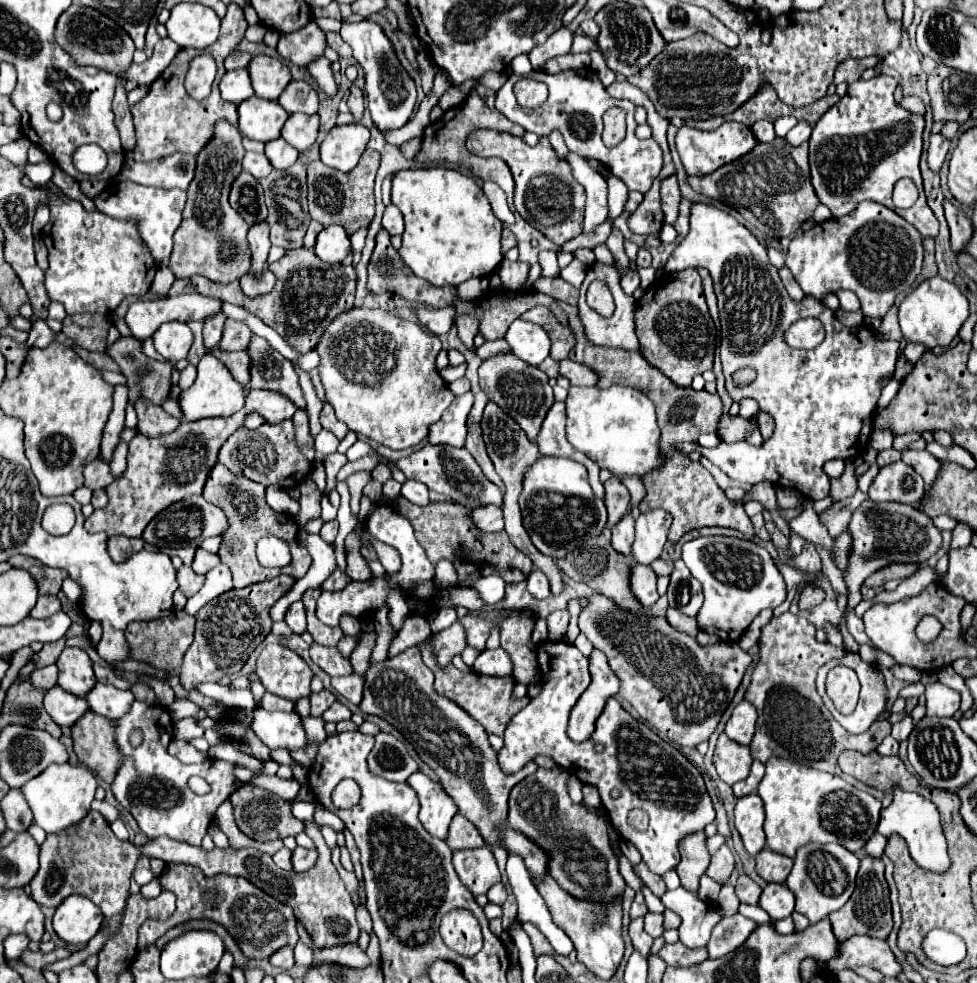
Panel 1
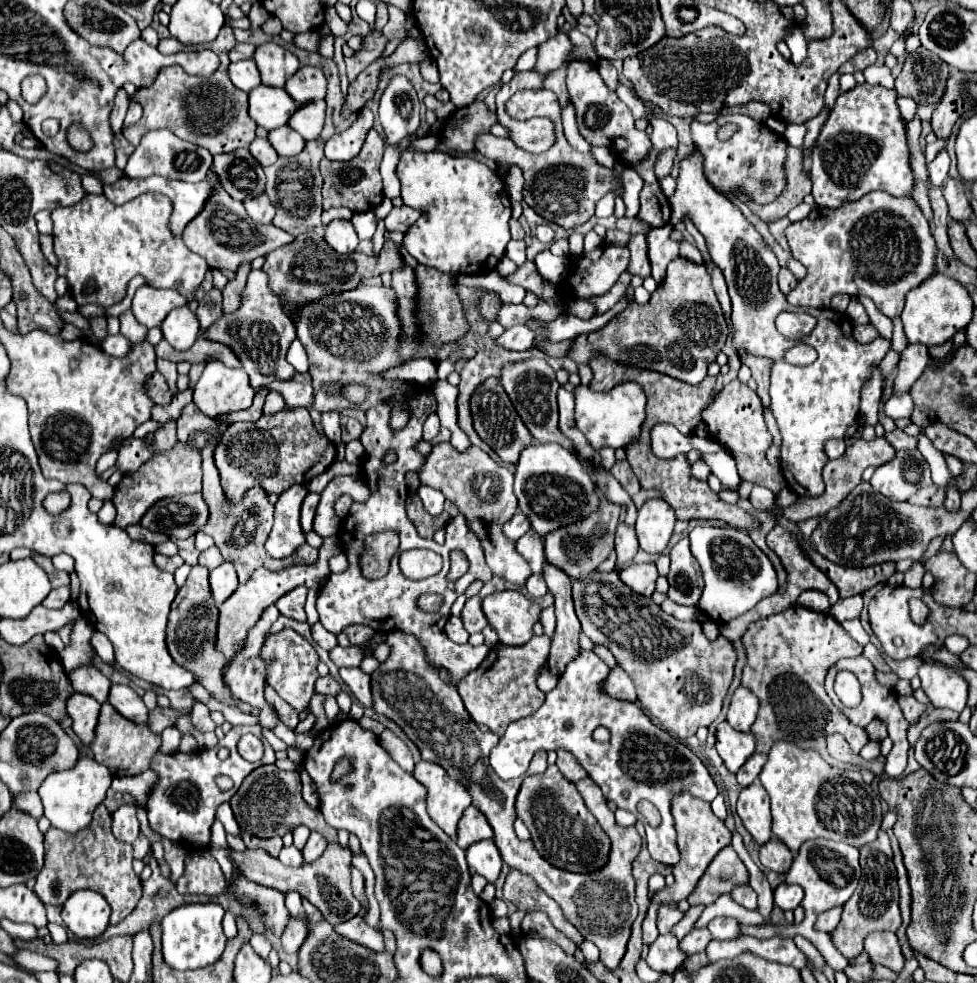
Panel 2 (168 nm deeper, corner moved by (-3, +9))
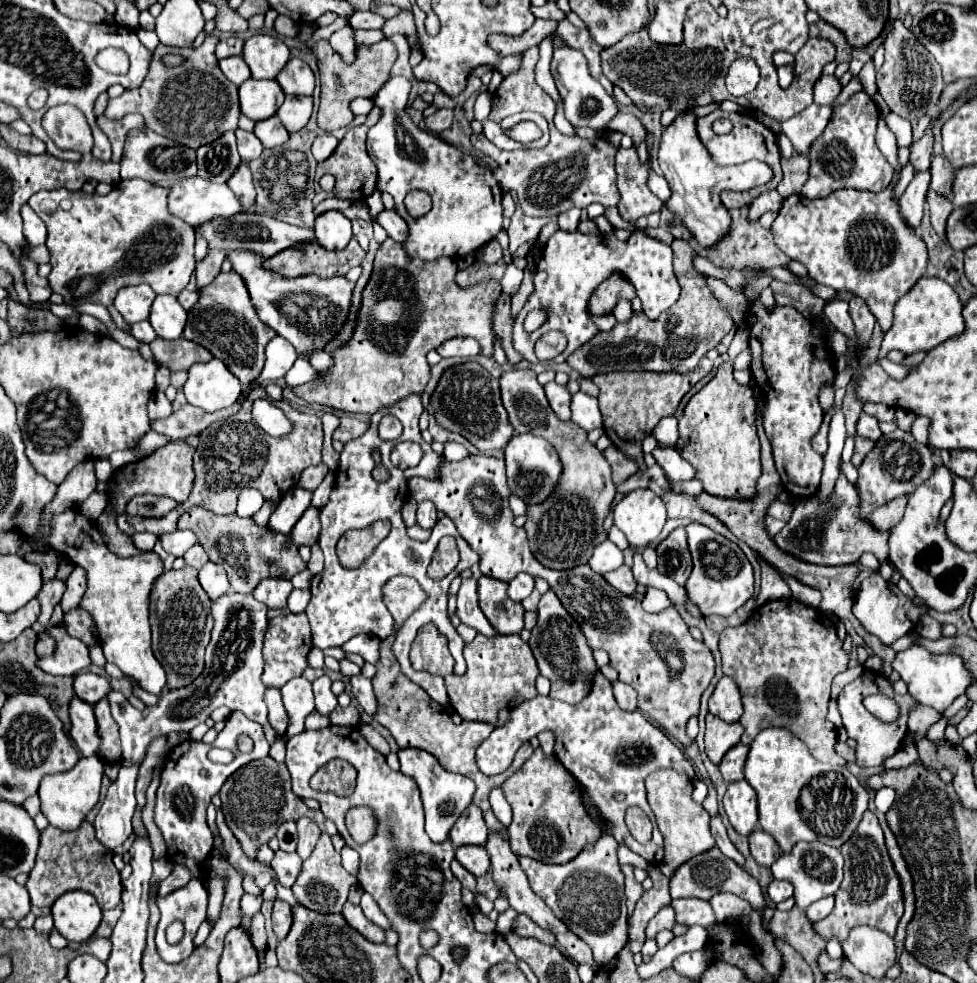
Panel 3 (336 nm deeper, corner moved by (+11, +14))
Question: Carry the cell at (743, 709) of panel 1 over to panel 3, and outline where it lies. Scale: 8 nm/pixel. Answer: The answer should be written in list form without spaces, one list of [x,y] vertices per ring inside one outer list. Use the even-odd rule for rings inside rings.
[[[722,677],[708,701],[708,709],[712,715],[724,719],[726,723],[734,723],[742,715],[742,701],[738,693],[738,685],[730,677]]]

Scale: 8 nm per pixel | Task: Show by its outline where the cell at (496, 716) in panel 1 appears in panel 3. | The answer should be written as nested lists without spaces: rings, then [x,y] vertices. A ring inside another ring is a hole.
[[[476,635],[472,643],[468,643],[468,671],[460,677],[446,679],[448,695],[452,709],[460,713],[466,721],[480,721],[480,723],[498,723],[498,713],[502,709],[512,709],[526,699],[536,697],[534,679],[538,675],[536,659],[532,649],[520,635],[498,635],[498,637],[484,637]]]

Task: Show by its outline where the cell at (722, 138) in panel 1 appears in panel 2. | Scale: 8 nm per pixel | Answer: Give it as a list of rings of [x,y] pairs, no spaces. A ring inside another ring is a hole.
[[[720,116],[716,122],[712,124],[702,124],[702,122],[692,122],[692,138],[696,148],[702,152],[704,156],[704,170],[706,170],[706,178],[710,180],[710,184],[730,196],[748,196],[752,198],[752,202],[756,204],[770,204],[774,202],[782,190],[786,188],[786,172],[784,172],[784,164],[786,164],[786,148],[788,142],[772,132],[766,124],[760,124],[748,116]],[[734,122],[740,126],[740,130],[730,138],[730,140],[718,140],[716,132],[722,124]],[[776,170],[776,186],[764,186],[764,180],[772,178]]]

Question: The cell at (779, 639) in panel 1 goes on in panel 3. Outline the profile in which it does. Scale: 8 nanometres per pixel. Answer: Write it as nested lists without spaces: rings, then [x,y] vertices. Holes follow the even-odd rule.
[[[796,599],[770,601],[758,607],[748,623],[740,627],[726,627],[720,633],[724,675],[736,681],[742,695],[744,715],[740,717],[740,723],[744,727],[744,745],[750,745],[764,727],[784,727],[808,745],[814,759],[826,761],[828,755],[838,757],[836,753],[826,753],[826,743],[838,743],[838,731],[828,721],[828,703],[832,679],[838,673],[846,671],[850,661],[850,655],[844,651],[842,643],[844,641],[840,641],[836,635],[836,625],[826,617],[826,613],[816,607],[808,607]]]

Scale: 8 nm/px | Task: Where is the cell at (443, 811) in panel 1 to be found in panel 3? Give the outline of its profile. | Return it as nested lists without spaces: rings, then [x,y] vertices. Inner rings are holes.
[[[400,749],[398,751],[400,759],[400,771],[408,777],[414,777],[414,781],[420,787],[422,803],[424,803],[424,813],[426,813],[426,833],[434,843],[442,843],[448,839],[448,831],[460,817],[460,813],[472,803],[472,793],[474,793],[474,783],[456,773],[448,773],[442,769],[442,765],[426,751],[420,749]]]

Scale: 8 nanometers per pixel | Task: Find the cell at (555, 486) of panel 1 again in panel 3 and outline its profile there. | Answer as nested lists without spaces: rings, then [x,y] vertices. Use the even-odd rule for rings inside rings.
[[[514,435],[504,451],[506,451],[506,479],[510,491],[516,497],[520,497],[526,505],[546,501],[548,495],[554,493],[562,473],[562,465],[554,447],[536,435]]]

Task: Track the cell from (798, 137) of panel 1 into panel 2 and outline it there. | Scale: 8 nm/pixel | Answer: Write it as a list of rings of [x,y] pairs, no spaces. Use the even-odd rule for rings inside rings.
[[[788,124],[788,126],[786,126],[786,132],[784,132],[784,138],[786,138],[786,142],[788,142],[790,146],[802,148],[804,134],[806,134],[806,126],[804,126],[804,124]]]

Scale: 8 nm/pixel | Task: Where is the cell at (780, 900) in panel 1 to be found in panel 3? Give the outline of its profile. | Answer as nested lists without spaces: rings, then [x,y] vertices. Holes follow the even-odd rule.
[[[774,879],[770,885],[768,885],[768,897],[774,901],[774,903],[780,903],[788,897],[792,897],[794,893],[794,887],[788,883],[788,881],[778,881]]]

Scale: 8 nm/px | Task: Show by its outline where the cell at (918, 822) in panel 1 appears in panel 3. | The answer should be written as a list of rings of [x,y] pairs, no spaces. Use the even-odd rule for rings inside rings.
[[[864,671],[858,679],[854,679],[852,683],[848,683],[842,693],[838,695],[838,711],[842,715],[842,721],[844,721],[844,727],[848,731],[850,737],[854,737],[858,741],[856,745],[856,763],[862,765],[862,767],[876,767],[876,765],[882,765],[888,757],[892,757],[898,749],[900,749],[900,741],[902,737],[908,733],[908,727],[906,727],[906,717],[908,717],[908,711],[912,709],[916,701],[910,697],[910,695],[898,695],[892,691],[890,683],[886,677],[882,677],[882,689],[878,689],[878,673],[874,671]],[[876,693],[882,693],[890,699],[894,699],[900,707],[900,715],[896,721],[892,723],[884,723],[880,721],[878,717],[874,717],[866,707],[864,707],[864,697],[868,695],[876,695]]]

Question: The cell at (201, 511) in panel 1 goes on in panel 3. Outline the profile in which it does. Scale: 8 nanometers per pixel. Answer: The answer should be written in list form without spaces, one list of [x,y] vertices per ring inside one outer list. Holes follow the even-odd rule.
[[[136,495],[128,501],[126,513],[138,517],[164,517],[178,507],[178,501],[162,495]]]

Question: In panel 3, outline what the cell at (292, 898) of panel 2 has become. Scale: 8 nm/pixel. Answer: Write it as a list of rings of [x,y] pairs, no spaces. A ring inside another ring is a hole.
[[[282,849],[274,851],[272,869],[276,871],[282,887],[290,887],[294,883],[294,879],[300,873],[300,867],[302,867],[302,859],[296,853],[284,853]]]

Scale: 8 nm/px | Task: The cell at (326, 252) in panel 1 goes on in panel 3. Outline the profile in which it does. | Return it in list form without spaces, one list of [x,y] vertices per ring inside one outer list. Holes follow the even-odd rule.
[[[326,211],[316,217],[314,233],[324,249],[344,249],[352,237],[352,227],[342,213]]]

